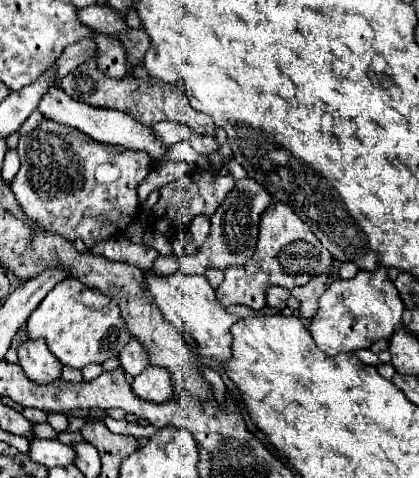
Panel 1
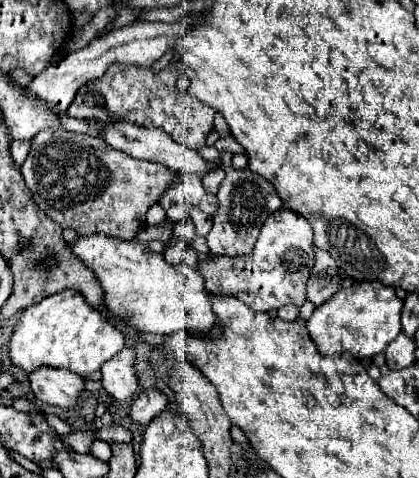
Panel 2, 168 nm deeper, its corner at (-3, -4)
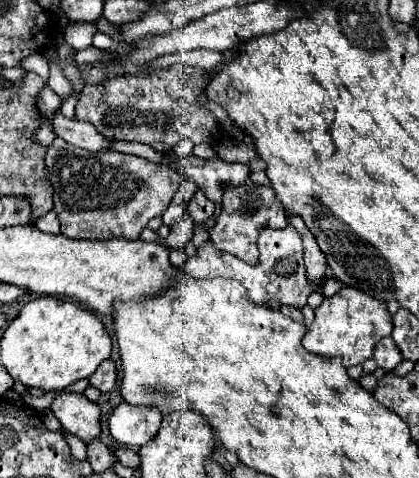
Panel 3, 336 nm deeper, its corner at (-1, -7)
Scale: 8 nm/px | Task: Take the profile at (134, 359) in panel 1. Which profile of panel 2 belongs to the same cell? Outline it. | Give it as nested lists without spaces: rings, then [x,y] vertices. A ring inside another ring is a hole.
[[[123,348],[117,356],[107,360],[101,368],[101,384],[115,400],[133,398],[137,392],[137,376],[133,370],[135,352],[131,348]]]

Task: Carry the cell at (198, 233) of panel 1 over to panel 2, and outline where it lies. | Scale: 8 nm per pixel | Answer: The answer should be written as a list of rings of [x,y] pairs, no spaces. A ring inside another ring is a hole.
[[[197,208],[189,212],[193,224],[195,224],[195,230],[197,230],[197,236],[205,236],[209,230],[211,230],[211,216],[205,214],[205,212],[199,212]]]

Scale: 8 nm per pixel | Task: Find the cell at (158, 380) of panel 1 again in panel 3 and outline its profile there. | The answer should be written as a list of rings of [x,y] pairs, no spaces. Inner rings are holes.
[[[121,403],[109,417],[111,435],[127,447],[141,447],[145,441],[153,439],[161,425],[161,413],[157,407],[139,407],[131,403]]]

